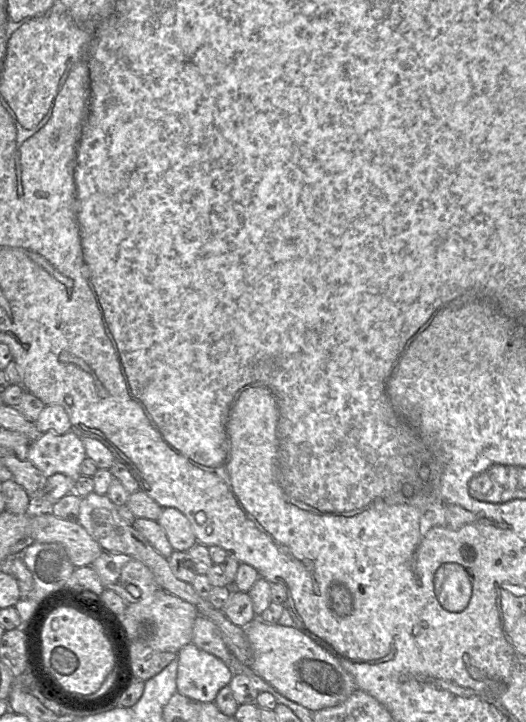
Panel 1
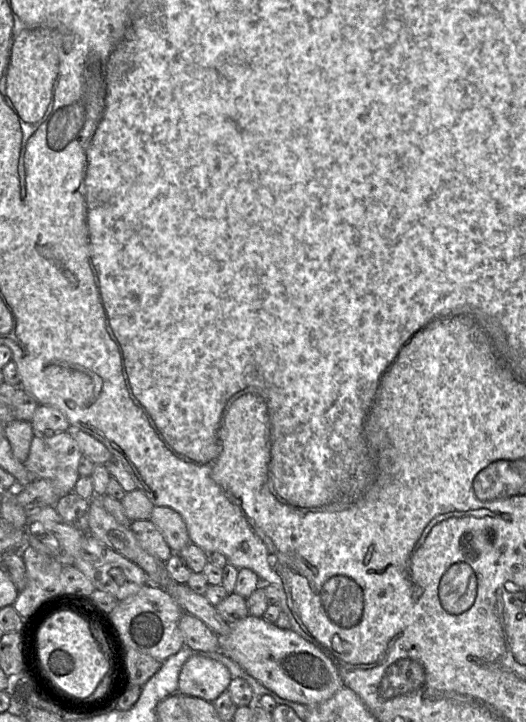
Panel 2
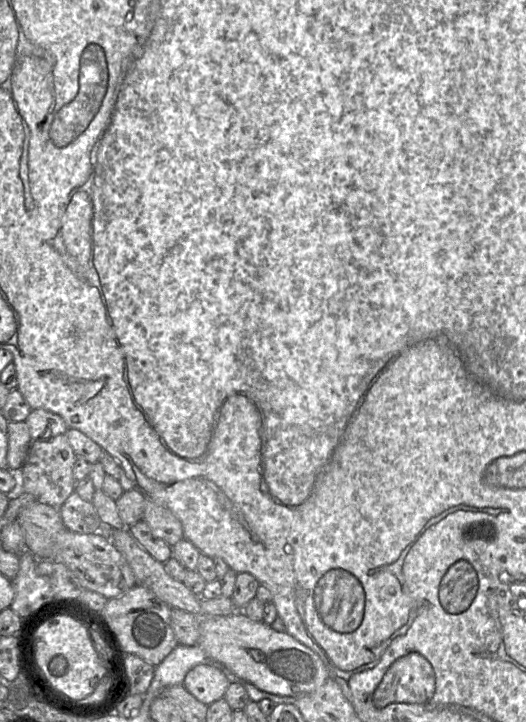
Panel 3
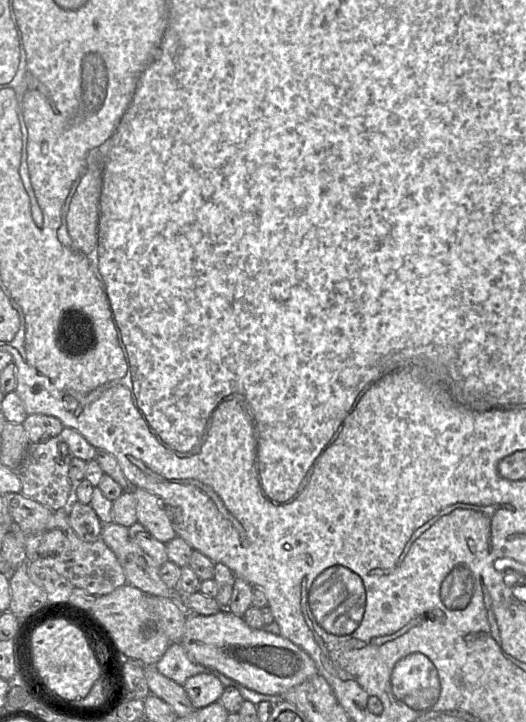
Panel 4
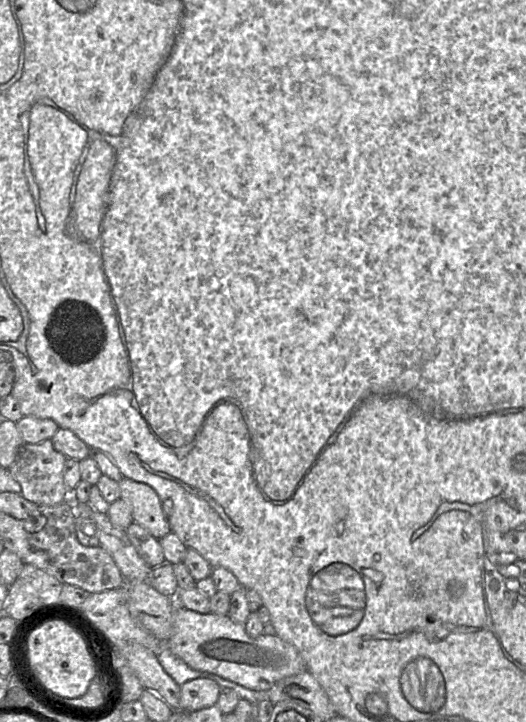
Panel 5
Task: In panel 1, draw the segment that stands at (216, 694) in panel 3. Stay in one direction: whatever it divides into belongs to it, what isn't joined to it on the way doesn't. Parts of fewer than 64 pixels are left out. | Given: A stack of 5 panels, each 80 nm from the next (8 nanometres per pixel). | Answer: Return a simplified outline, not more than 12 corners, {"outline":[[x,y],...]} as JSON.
{"outline":[[189,643],[177,653],[177,692],[214,702],[234,672]]}

